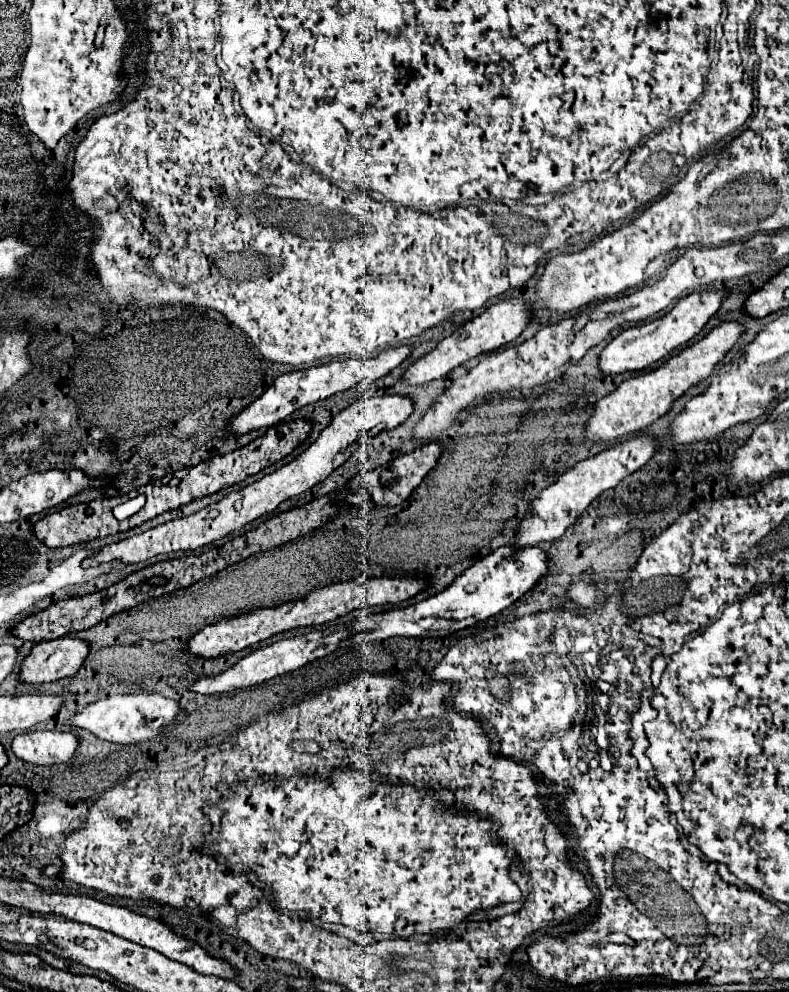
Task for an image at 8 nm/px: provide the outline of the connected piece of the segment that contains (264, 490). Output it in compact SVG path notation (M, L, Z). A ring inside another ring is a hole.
M375 396L375 398L361 398L355 404L351 404L349 408L345 408L343 412L339 412L331 424L319 434L319 438L307 448L303 450L299 456L295 456L289 464L277 468L275 472L263 476L261 480L237 490L237 492L229 492L223 500L205 506L203 510L191 514L191 516L183 516L171 522L165 522L161 526L155 526L139 536L131 536L125 538L121 542L109 544L103 550L99 550L97 554L93 554L93 558L101 564L101 562L111 562L111 560L121 560L123 564L137 564L143 562L151 556L157 554L167 554L167 552L175 552L175 550L195 550L201 546L207 546L223 536L227 536L233 530L243 528L245 524L257 520L259 516L273 512L283 500L299 496L301 492L309 490L311 486L315 486L317 482L325 480L335 468L339 468L349 454L361 446L367 444L375 434L379 434L381 430L391 430L395 426L399 426L401 422L405 422L405 418L413 412L413 404L409 398L405 396Z

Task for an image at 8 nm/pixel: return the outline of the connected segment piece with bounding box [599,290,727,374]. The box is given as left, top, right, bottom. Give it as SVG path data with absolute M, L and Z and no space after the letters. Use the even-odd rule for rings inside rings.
M727 290L721 292L695 292L685 298L681 298L671 312L667 312L663 318L651 320L647 324L631 326L627 330L621 330L599 354L599 370L603 374L621 374L621 372L633 372L643 370L649 364L665 358L671 350L679 348L681 344L689 342L695 334L701 332L701 328L709 322L709 318L719 310L719 304L727 296Z

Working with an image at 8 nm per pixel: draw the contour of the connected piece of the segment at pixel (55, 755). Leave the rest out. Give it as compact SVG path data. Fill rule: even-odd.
M33 730L13 738L17 758L31 764L59 764L65 756L73 756L79 746L79 736L59 730Z

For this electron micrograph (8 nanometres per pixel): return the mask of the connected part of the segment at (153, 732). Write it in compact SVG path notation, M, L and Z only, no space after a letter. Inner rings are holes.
M135 694L135 696L111 696L89 704L83 712L75 714L73 726L89 730L91 734L117 742L117 744L137 744L153 740L160 732L157 724L171 724L181 712L179 702L165 698L161 694Z

